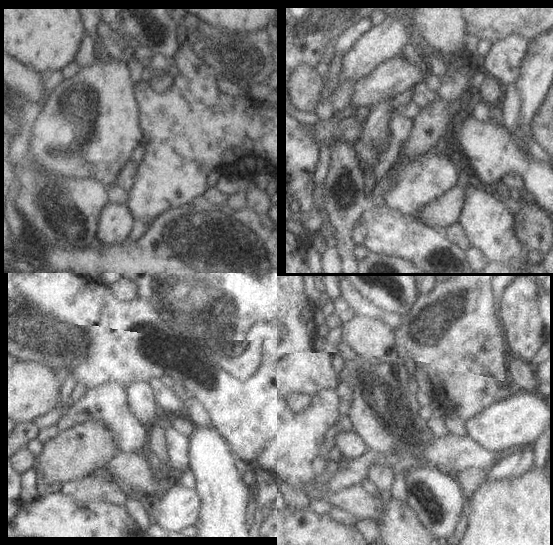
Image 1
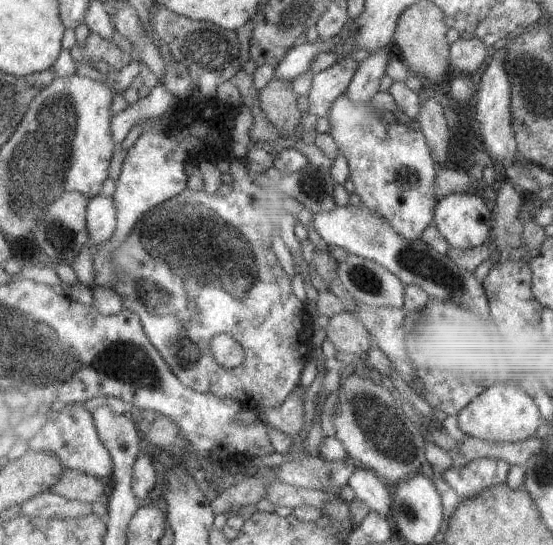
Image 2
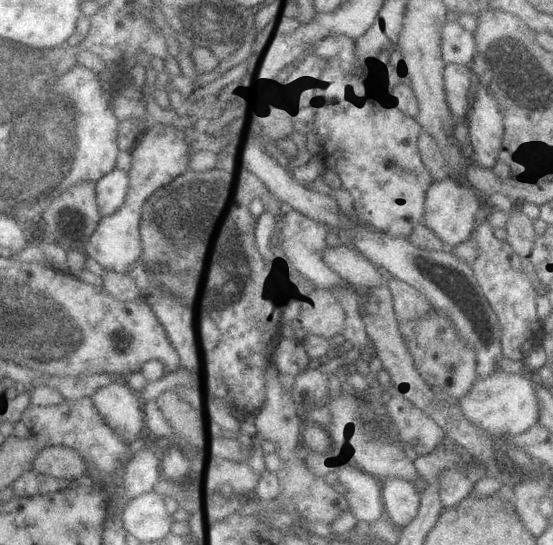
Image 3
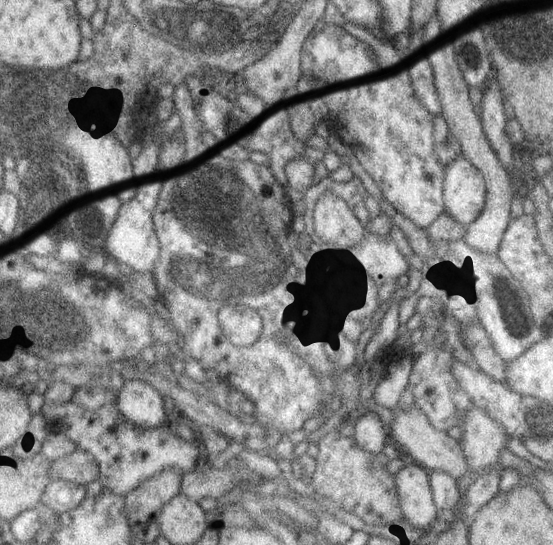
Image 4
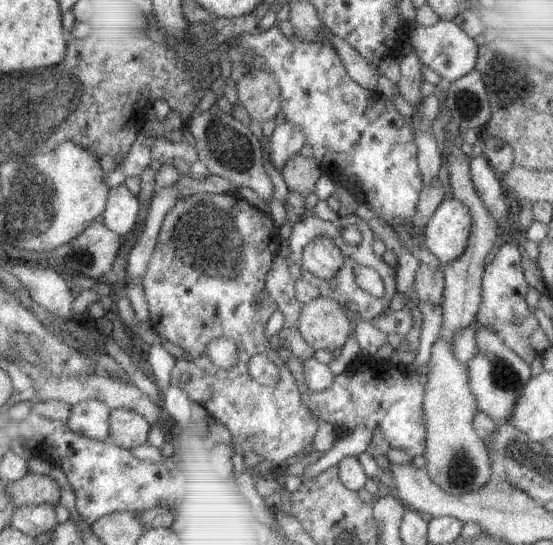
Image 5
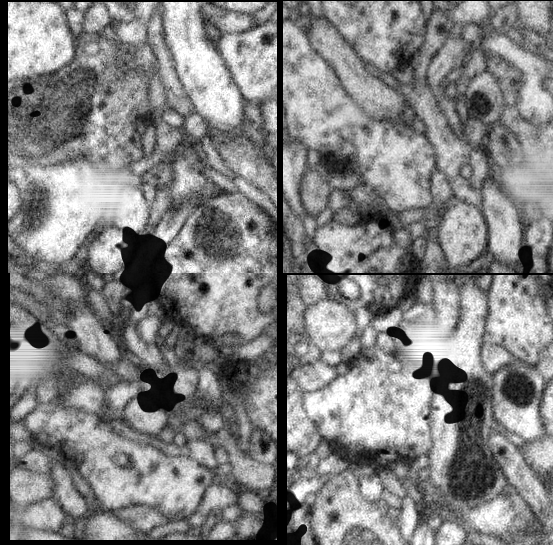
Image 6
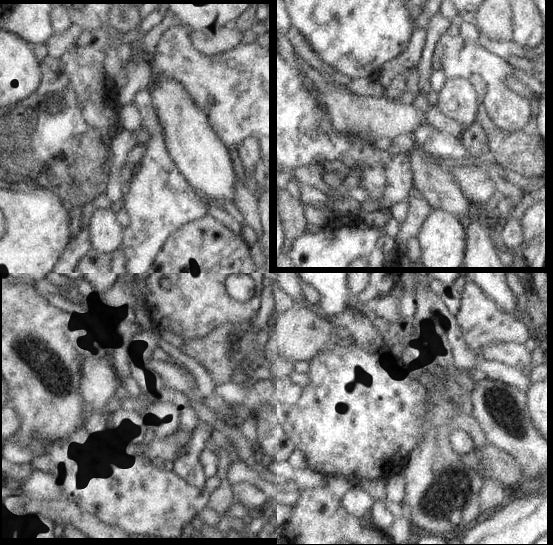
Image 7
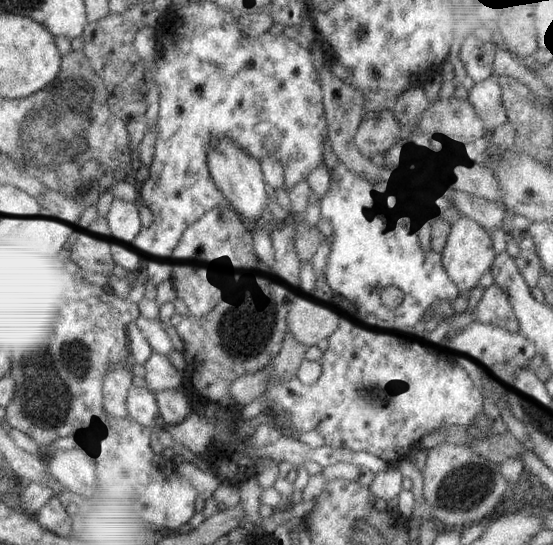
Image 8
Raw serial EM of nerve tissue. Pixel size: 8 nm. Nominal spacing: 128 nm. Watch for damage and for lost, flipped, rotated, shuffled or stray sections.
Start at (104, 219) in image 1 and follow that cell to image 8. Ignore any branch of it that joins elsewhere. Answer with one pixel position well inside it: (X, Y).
(125, 219)

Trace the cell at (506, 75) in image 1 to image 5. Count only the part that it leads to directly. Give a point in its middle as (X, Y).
(446, 49)

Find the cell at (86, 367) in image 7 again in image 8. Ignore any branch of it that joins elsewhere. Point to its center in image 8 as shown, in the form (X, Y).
(118, 384)

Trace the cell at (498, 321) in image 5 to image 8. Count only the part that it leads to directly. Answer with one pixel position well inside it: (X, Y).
(493, 309)

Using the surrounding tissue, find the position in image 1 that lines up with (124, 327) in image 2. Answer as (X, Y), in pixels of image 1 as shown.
(144, 309)

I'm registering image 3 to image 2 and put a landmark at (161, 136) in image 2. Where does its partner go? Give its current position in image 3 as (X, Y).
(174, 117)

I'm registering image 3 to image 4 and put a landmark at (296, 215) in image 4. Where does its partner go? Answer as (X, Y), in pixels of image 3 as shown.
(265, 232)

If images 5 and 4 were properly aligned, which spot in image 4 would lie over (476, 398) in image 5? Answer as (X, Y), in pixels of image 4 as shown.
(497, 361)

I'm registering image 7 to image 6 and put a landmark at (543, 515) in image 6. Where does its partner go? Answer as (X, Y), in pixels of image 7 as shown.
(521, 519)

